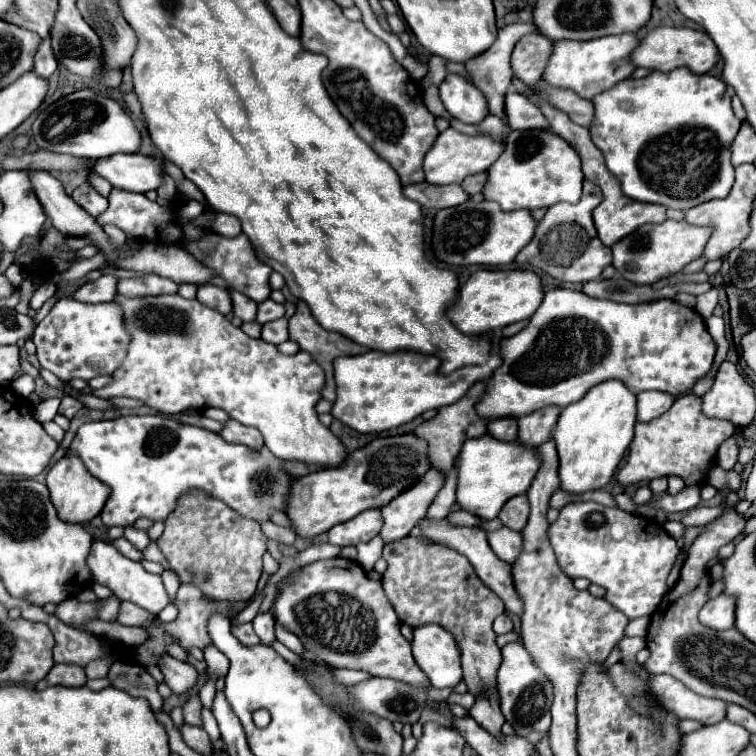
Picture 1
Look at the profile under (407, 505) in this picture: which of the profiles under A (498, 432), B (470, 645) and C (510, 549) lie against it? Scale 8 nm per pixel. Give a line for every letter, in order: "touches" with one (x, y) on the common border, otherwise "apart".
A: apart
B: touches (396, 541)
C: apart

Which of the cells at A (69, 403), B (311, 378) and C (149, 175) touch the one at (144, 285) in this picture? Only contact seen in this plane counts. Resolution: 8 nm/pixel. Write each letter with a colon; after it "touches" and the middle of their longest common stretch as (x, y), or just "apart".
A: apart
B: touches (146, 297)
C: apart

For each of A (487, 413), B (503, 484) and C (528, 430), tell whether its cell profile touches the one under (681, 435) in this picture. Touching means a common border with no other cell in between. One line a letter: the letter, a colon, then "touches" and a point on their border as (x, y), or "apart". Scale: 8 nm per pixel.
A: touches (683, 394)
B: apart
C: apart

